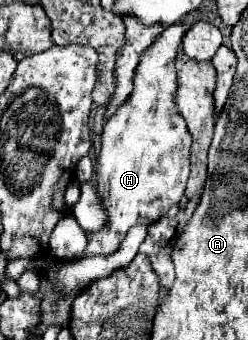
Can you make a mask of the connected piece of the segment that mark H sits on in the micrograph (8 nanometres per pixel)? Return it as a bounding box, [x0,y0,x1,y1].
[85,23,191,257]

